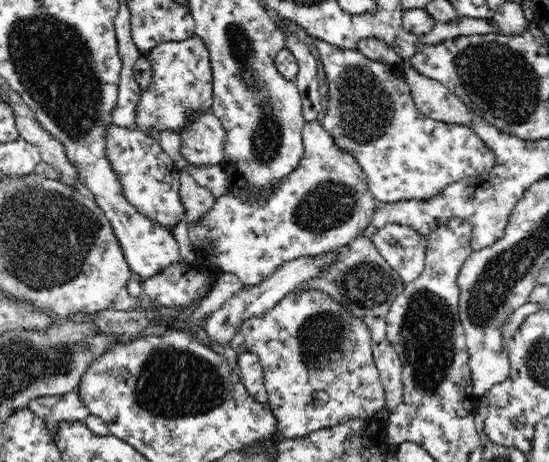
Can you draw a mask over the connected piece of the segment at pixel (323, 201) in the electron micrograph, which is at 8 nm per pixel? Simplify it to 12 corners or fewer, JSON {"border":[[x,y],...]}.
{"border":[[315,119],[271,201],[235,189],[188,225],[245,285],[349,246],[379,205]]}

